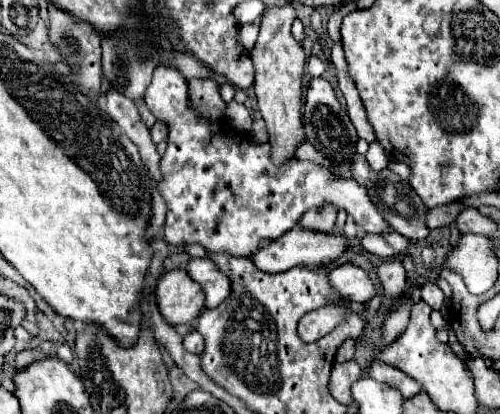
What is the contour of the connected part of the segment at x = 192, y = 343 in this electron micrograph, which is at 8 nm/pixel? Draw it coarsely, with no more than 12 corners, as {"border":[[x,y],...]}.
{"border":[[198,332],[184,336],[184,348],[202,354],[204,338]]}

